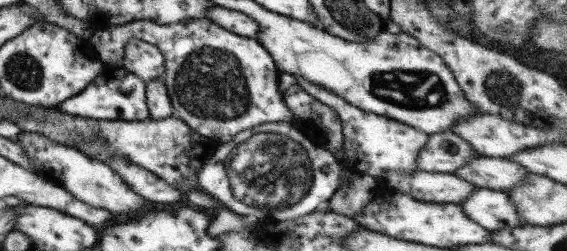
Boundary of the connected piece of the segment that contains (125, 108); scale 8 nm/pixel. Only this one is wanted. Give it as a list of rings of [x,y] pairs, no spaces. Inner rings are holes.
[[[121,67],[106,68],[81,93],[71,99],[65,99],[55,109],[67,115],[87,117],[87,119],[141,121],[148,118],[144,88],[143,81],[131,72]]]

